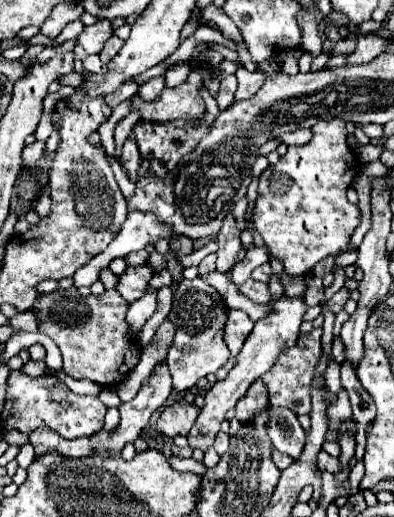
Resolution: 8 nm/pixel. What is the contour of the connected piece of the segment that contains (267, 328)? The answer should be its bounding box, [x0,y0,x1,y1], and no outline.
[188,295,308,451]

